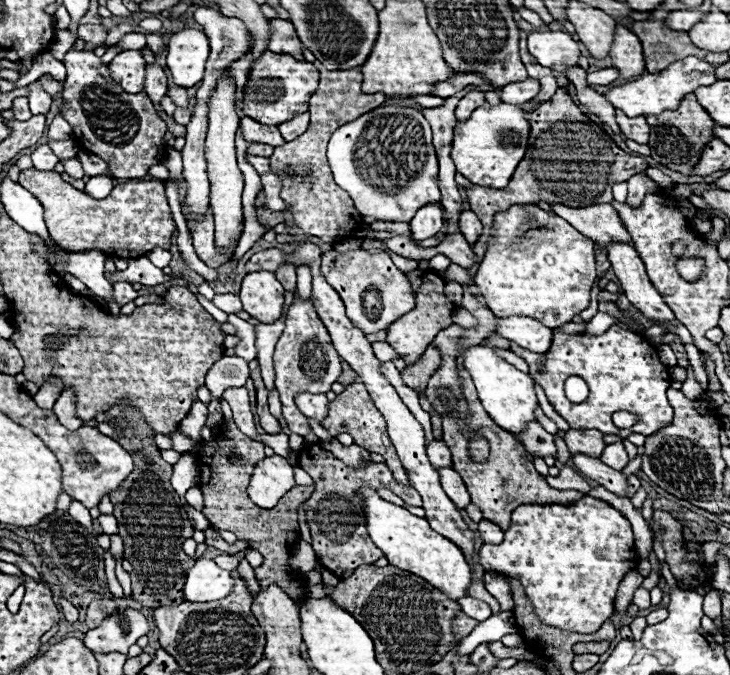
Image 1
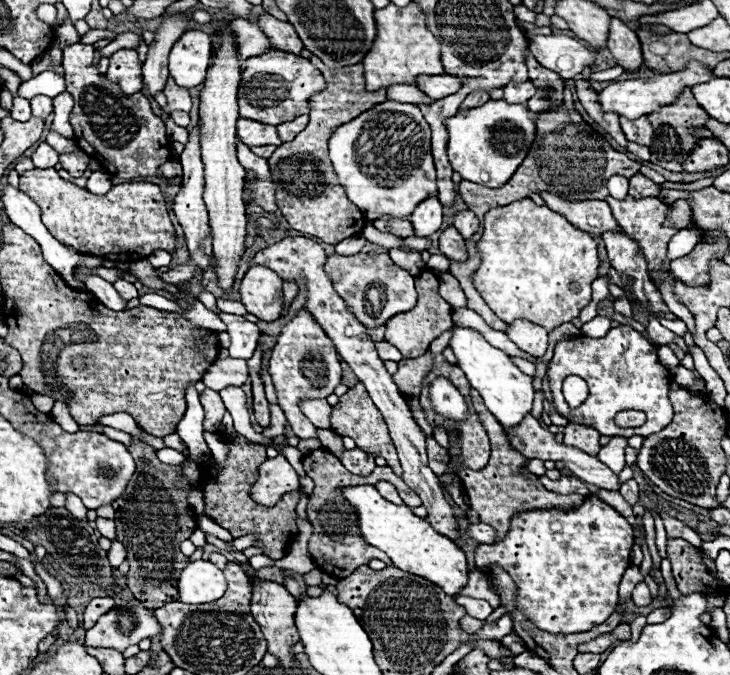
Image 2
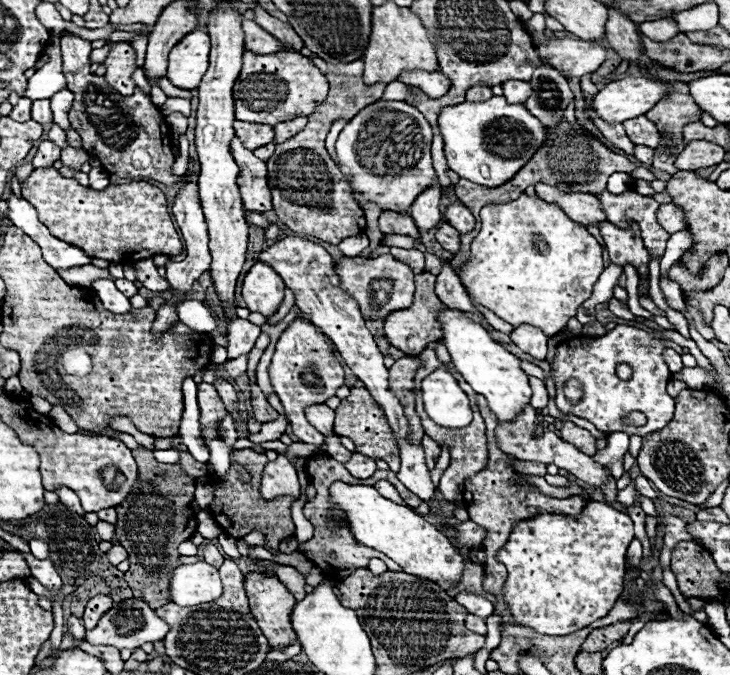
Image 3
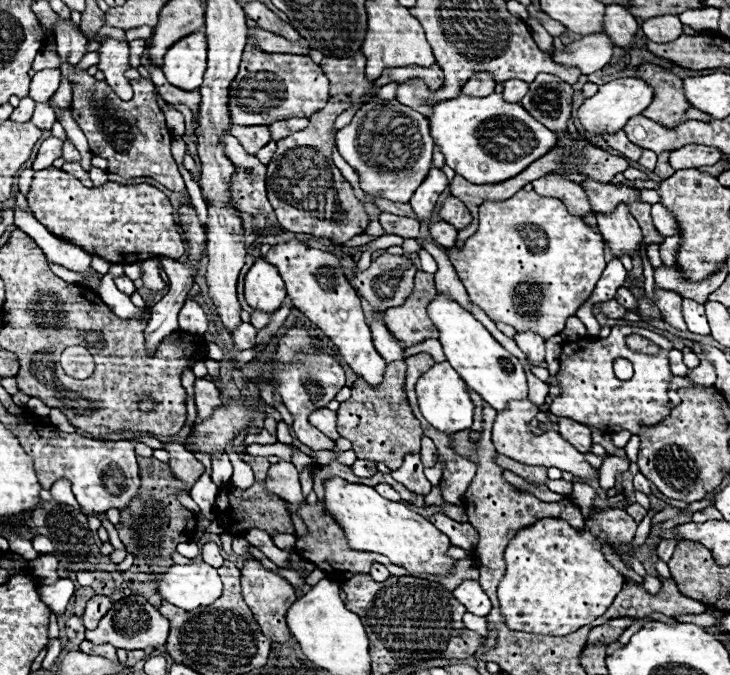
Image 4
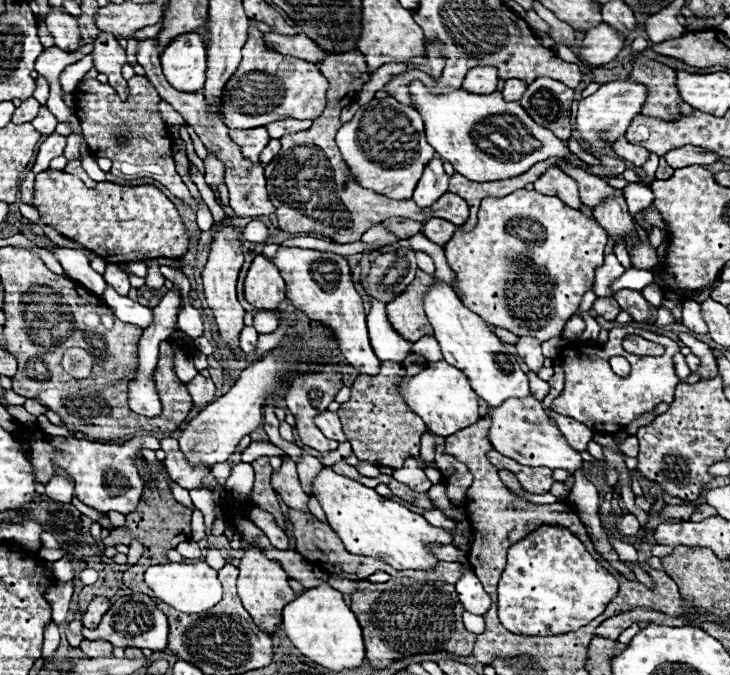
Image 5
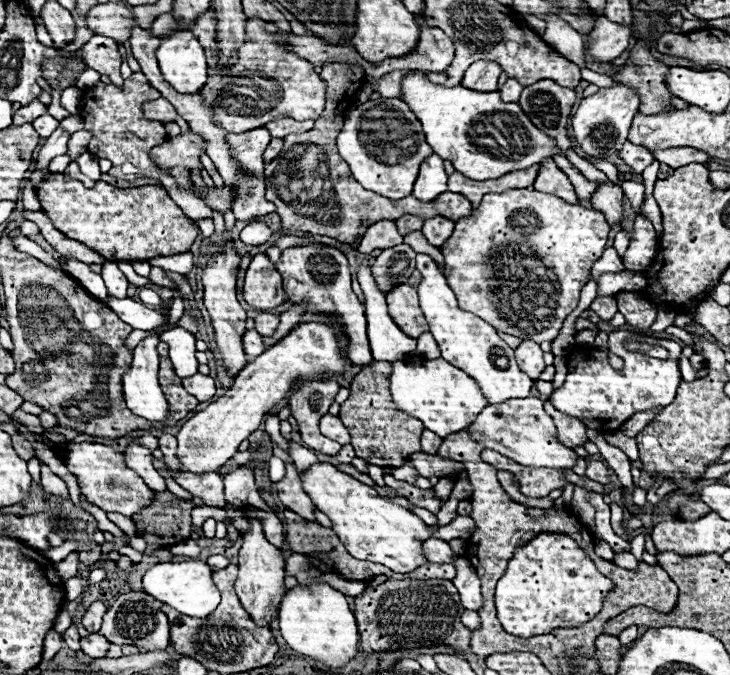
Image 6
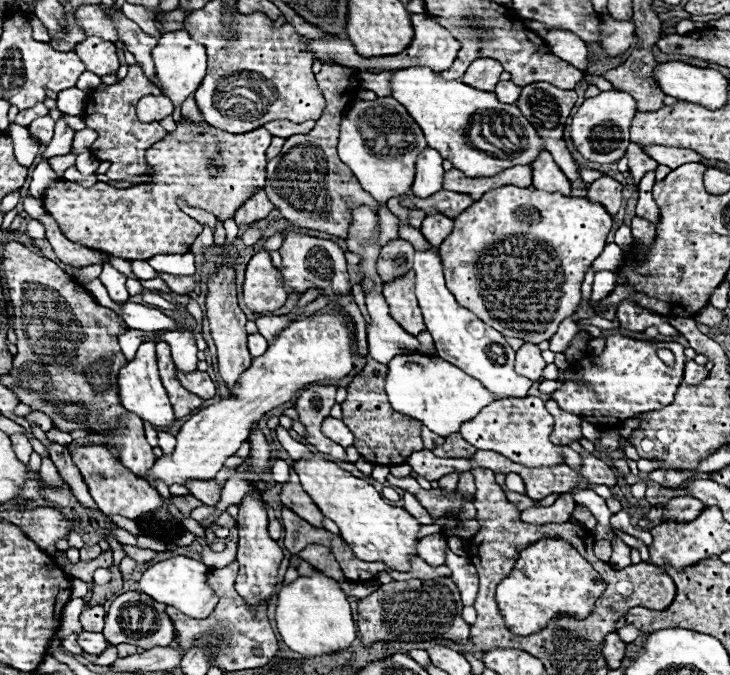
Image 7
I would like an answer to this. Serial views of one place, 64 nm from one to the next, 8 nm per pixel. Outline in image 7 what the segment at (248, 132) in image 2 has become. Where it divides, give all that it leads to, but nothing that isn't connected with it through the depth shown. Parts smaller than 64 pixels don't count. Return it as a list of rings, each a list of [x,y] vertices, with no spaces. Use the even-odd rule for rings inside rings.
[[[182,120],[174,132],[146,150],[146,162],[154,168],[150,184],[116,190],[104,182],[84,188],[76,182],[56,180],[46,188],[42,202],[68,240],[102,254],[124,260],[150,260],[156,254],[186,254],[202,232],[202,226],[178,208],[176,198],[184,198],[188,204],[212,212],[218,220],[232,218],[234,210],[238,210],[254,190],[264,188],[268,164],[266,148],[270,140],[272,134],[262,126],[246,134],[230,134],[206,122],[192,124]],[[216,154],[220,154],[224,172],[218,170],[218,176],[212,178],[206,164],[212,162]]]

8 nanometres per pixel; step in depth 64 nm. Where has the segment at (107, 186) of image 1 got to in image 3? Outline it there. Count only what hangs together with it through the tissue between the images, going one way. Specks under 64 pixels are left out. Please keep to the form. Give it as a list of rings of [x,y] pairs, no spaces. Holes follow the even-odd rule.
[[[92,168],[90,170],[90,188],[92,190],[104,190],[106,186],[110,186],[110,182],[108,182],[108,174],[104,172],[104,168]]]

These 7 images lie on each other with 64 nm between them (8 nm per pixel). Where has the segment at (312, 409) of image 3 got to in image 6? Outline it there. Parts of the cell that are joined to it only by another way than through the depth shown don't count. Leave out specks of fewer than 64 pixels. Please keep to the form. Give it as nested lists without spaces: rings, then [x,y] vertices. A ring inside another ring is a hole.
[[[324,414],[320,418],[320,430],[326,438],[332,438],[340,444],[350,444],[350,434],[348,430],[344,428],[344,424],[340,422],[338,416],[332,416],[332,414]]]

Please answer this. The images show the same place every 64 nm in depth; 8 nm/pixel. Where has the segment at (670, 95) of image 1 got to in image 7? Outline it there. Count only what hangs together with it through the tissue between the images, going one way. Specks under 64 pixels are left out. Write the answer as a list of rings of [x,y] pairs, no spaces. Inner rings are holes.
[[[612,88],[608,92],[600,92],[594,98],[586,98],[570,122],[572,142],[584,156],[584,160],[596,164],[612,164],[624,156],[624,150],[630,144],[628,130],[634,114],[636,114],[636,100],[624,90]]]

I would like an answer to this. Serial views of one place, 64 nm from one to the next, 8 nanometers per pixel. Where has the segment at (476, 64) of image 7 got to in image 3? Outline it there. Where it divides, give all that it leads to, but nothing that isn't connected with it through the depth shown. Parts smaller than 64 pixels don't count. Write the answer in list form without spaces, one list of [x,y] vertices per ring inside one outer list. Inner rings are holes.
[[[472,86],[468,92],[466,92],[466,100],[468,102],[484,102],[486,98],[492,98],[492,88],[488,86]]]

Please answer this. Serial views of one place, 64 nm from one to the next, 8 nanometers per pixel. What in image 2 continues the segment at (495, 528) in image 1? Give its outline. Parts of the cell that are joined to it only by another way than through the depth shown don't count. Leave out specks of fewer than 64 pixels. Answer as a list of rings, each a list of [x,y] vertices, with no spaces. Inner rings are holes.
[[[478,522],[478,524],[472,524],[468,528],[468,536],[472,536],[474,540],[478,540],[480,544],[494,544],[496,542],[496,530],[484,522]]]

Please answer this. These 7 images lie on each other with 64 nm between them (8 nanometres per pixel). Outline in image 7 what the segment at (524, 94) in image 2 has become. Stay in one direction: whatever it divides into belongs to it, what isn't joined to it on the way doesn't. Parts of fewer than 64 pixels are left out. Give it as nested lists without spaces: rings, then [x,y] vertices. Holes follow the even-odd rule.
[[[506,80],[506,82],[498,82],[496,86],[496,94],[498,94],[498,100],[500,102],[506,102],[506,104],[514,104],[520,96],[520,86],[516,86],[512,80]]]

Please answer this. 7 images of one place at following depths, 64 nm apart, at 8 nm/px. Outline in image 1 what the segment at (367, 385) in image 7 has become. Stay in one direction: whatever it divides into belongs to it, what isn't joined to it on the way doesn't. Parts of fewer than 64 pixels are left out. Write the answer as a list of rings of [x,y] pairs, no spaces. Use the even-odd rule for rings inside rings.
[[[430,344],[424,356],[416,364],[406,366],[406,370],[402,372],[402,380],[414,390],[424,390],[430,376],[440,368],[440,364],[442,364],[440,350],[434,344]],[[352,382],[352,384],[348,384],[346,390],[336,396],[336,400],[328,402],[328,416],[322,420],[322,426],[328,430],[330,436],[338,436],[338,434],[342,434],[342,432],[348,432],[348,434],[354,438],[354,442],[356,442],[358,446],[382,454],[382,456],[386,458],[388,468],[390,468],[392,474],[394,474],[394,480],[396,480],[398,484],[410,486],[410,480],[408,480],[408,476],[406,476],[406,470],[404,470],[402,462],[398,460],[398,454],[396,454],[396,450],[394,450],[394,446],[392,446],[390,438],[388,438],[386,422],[384,422],[382,414],[376,410],[376,406],[374,406],[374,402],[372,402],[372,398],[370,398],[370,394],[366,392],[366,388],[364,388],[362,382]]]

